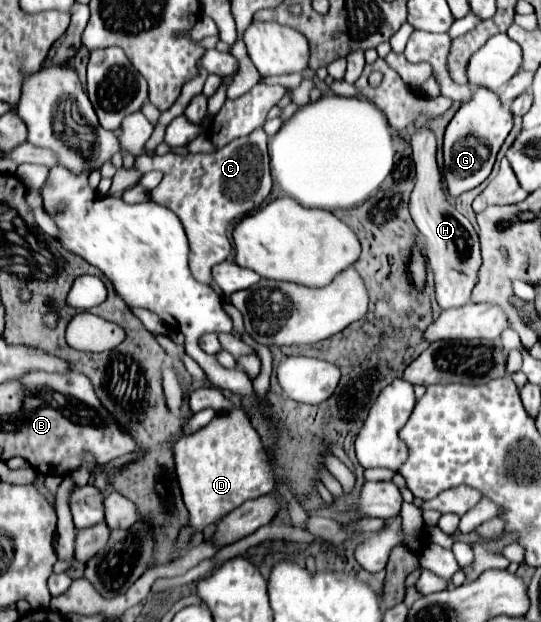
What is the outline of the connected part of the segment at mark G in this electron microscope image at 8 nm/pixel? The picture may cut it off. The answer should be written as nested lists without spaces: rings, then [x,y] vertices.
[[[478,88],[472,94],[472,98],[460,106],[460,110],[446,126],[444,146],[442,146],[444,154],[442,174],[446,180],[448,194],[452,198],[458,198],[460,194],[476,188],[490,176],[496,154],[504,144],[506,136],[510,134],[510,130],[512,130],[512,112],[500,104],[498,94],[486,88]]]

